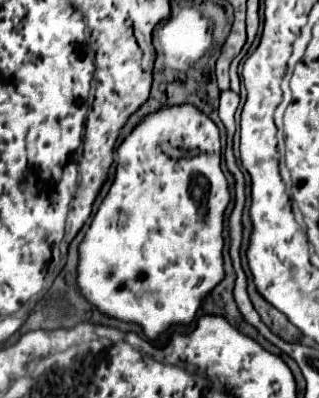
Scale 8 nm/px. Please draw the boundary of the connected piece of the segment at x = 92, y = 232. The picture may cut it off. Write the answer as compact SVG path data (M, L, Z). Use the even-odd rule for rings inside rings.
M183 104L183 106L171 106L171 108L163 108L155 114L149 114L135 130L131 136L127 136L123 140L123 144L117 148L119 154L119 162L117 162L117 172L115 172L115 182L107 194L107 198L103 200L103 204L99 206L91 228L85 236L85 240L79 246L79 288L81 292L85 292L85 298L95 304L101 312L119 318L123 322L135 322L143 326L143 332L147 338L155 340L163 330L167 330L173 324L189 324L195 318L195 312L201 306L201 300L205 298L207 292L211 292L221 280L223 280L223 258L221 258L221 250L223 250L223 212L229 204L229 188L227 188L227 178L221 170L221 144L219 144L219 130L215 126L215 122L211 118L207 118L203 112L199 112L195 106L191 104ZM169 142L171 146L179 148L179 150L199 150L197 156L169 156L163 152L161 144Z

